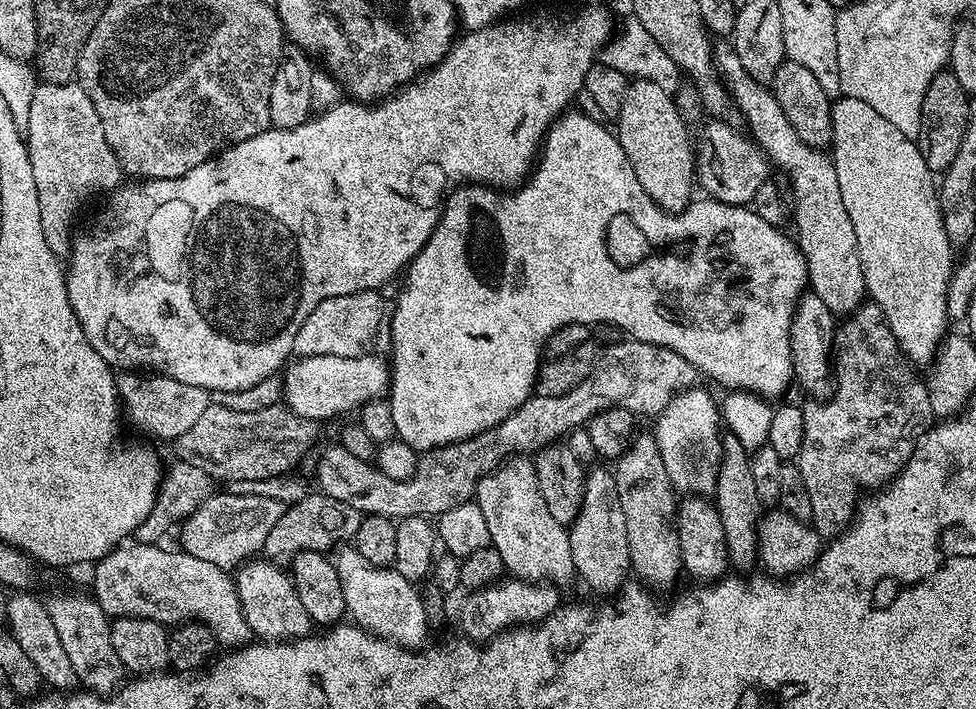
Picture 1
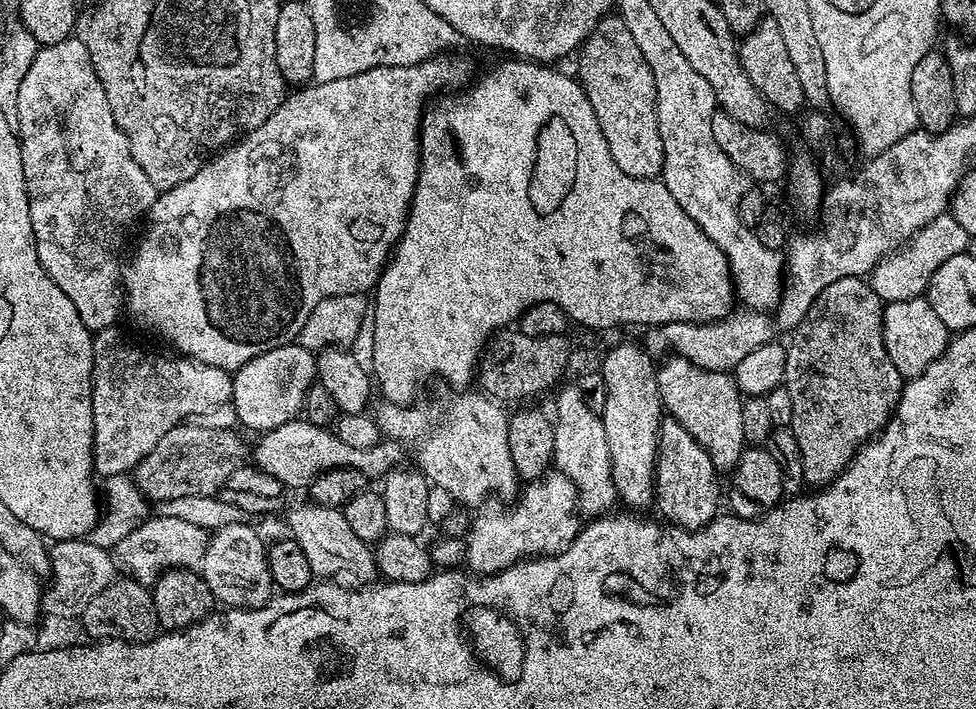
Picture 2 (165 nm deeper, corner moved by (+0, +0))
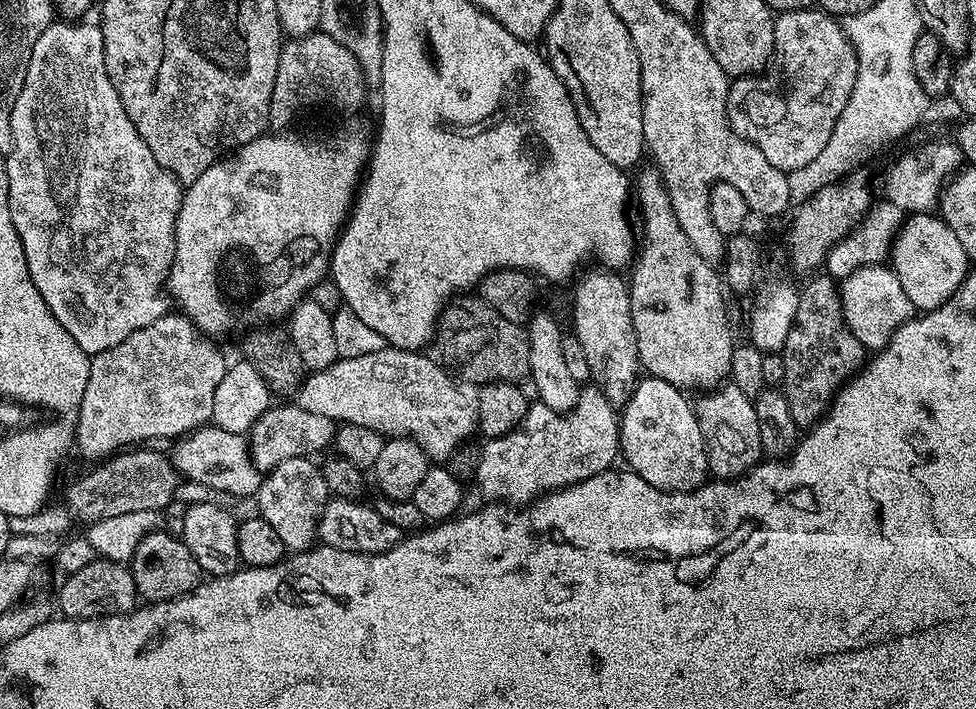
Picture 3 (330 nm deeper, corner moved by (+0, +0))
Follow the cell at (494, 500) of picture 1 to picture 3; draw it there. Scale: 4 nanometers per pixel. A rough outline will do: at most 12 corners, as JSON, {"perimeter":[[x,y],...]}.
{"perimeter":[[385,346],[309,371],[294,403],[447,461],[480,388]]}

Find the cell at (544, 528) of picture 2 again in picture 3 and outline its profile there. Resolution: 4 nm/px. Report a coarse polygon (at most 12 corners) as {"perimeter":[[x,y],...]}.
{"perimeter":[[584,386],[570,412],[528,405],[485,439],[474,484],[531,502],[607,472],[617,409]]}

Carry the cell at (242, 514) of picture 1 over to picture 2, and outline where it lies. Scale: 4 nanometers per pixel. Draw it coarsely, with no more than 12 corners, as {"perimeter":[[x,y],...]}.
{"perimeter":[[151,515],[114,547],[150,588],[165,568],[198,570],[209,531]]}

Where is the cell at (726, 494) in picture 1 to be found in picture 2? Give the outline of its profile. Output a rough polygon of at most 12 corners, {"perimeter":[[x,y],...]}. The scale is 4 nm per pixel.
{"perimeter":[[669,355],[665,413],[731,473],[746,447],[735,375]]}

